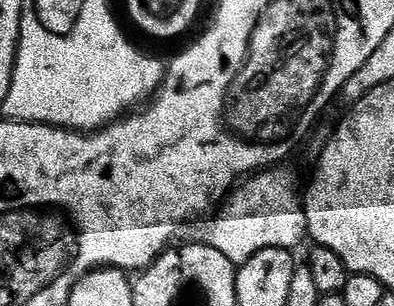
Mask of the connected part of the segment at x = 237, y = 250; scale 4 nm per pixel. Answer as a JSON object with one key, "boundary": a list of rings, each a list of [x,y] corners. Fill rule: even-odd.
{"boundary":[[[284,168],[261,170],[243,179],[227,195],[220,215],[217,218],[209,217],[203,223],[204,245],[218,248],[218,252],[222,252],[222,256],[226,256],[226,260],[230,260],[233,264],[250,260],[250,256],[266,248],[295,251],[295,246],[300,241],[305,241],[308,225],[301,195],[298,190],[296,194],[296,186],[292,183],[291,176],[280,169]]]}

